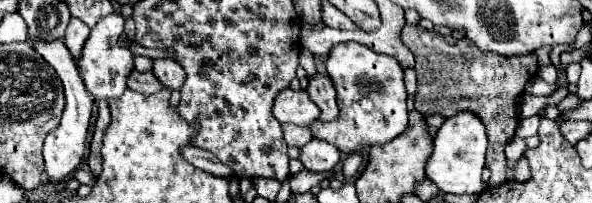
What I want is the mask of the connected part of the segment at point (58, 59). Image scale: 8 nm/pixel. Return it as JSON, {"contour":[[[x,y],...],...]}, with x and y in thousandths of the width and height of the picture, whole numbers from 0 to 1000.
{"contour":[[[54,202],[57,241],[95,340],[98,379],[108,409],[110,527],[101,586],[101,616],[84,645],[74,685],[74,803],[78,803],[78,862],[84,901],[101,901],[108,892],[108,872],[115,872],[118,852],[128,842],[128,823],[135,813],[139,773],[142,773],[142,734],[145,734],[145,685],[149,685],[149,635],[152,635],[152,576],[155,576],[155,488],[152,458],[145,443],[142,399],[122,291],[122,271],[115,261],[111,222],[105,202]]]}

